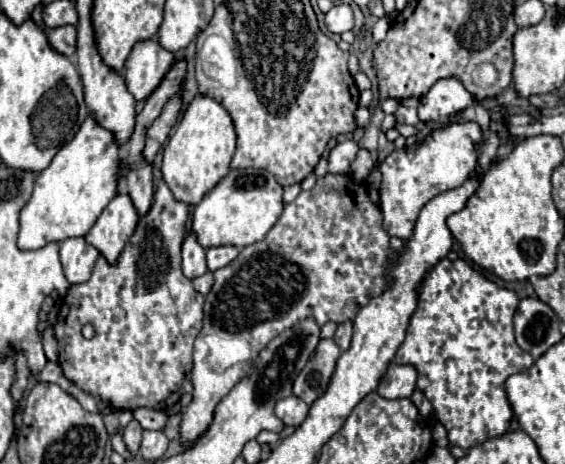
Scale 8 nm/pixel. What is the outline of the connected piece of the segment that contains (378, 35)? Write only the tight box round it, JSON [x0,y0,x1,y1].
[371,17,389,43]

